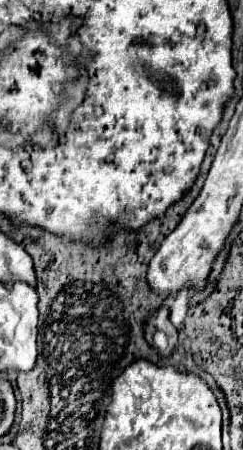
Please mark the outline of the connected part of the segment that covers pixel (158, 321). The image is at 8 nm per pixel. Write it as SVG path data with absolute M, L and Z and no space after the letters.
M160 306L160 308L156 310L156 314L154 314L154 316L146 318L144 336L146 336L148 344L152 344L152 334L154 334L156 330L166 332L166 336L168 336L168 350L172 352L172 350L174 350L174 346L176 346L176 340L178 340L178 330L176 330L176 328L174 328L174 324L170 322L168 314L170 314L170 310L168 310L166 306Z

